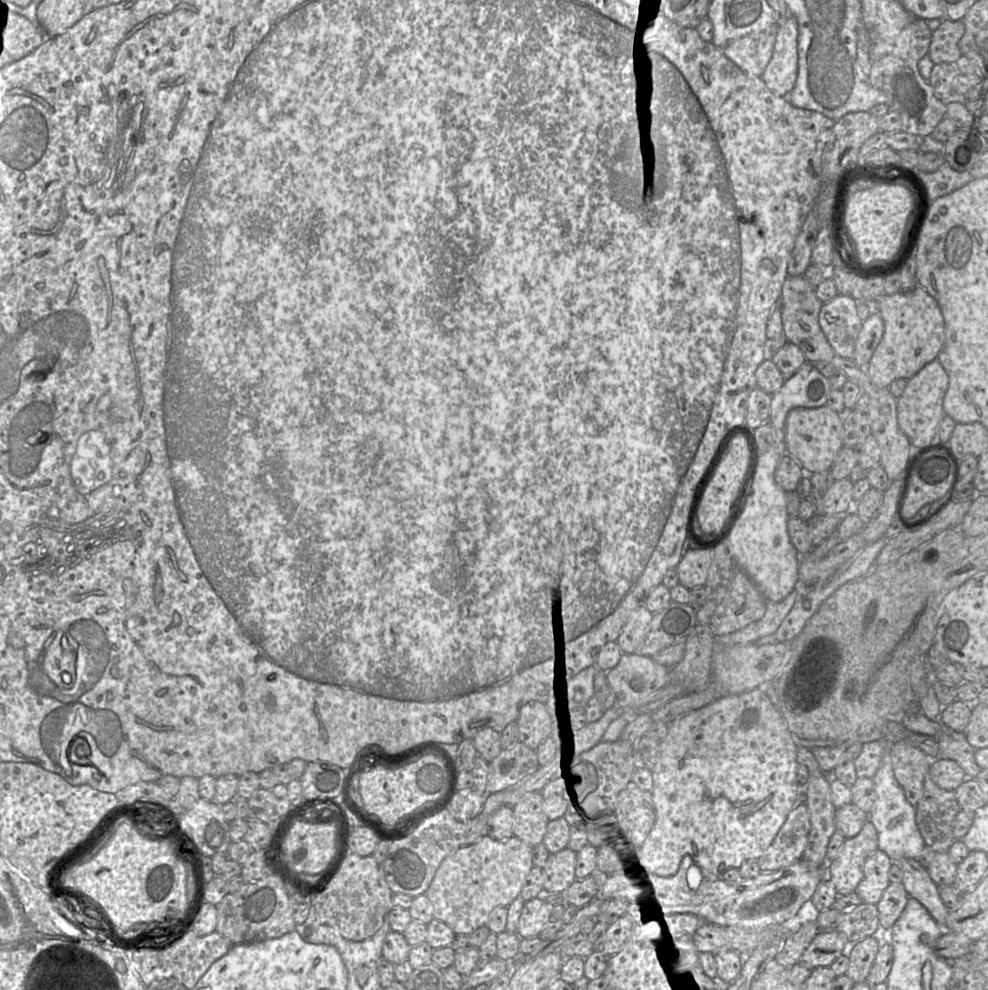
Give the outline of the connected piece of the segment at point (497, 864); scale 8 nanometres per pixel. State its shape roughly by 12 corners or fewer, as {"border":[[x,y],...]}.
{"border":[[484,836],[439,865],[425,896],[456,935],[520,895],[533,847]]}

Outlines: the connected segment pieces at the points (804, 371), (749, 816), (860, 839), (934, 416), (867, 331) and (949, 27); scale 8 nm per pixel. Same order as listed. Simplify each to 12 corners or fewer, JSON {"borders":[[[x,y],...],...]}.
{"borders":[[[804,364],[773,393],[768,423],[784,430],[797,407],[826,405],[844,374]],[[759,689],[672,722],[643,870],[757,861],[798,799]],[[868,821],[827,863],[824,880],[838,895],[855,892],[865,861],[877,850]],[[936,359],[907,380],[897,423],[917,448],[934,442],[949,377]],[[877,312],[863,323],[852,360],[862,369],[884,333]],[[942,19],[932,31],[927,56],[954,63],[965,32],[961,20]]]}

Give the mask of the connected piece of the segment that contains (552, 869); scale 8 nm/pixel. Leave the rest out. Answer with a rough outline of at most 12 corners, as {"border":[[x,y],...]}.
{"border":[[577,852],[550,854],[544,894],[563,893],[576,879]]}

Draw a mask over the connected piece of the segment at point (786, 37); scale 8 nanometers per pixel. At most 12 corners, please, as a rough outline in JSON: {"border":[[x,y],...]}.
{"border":[[778,16],[772,57],[760,78],[784,97],[798,76],[798,28]]}

